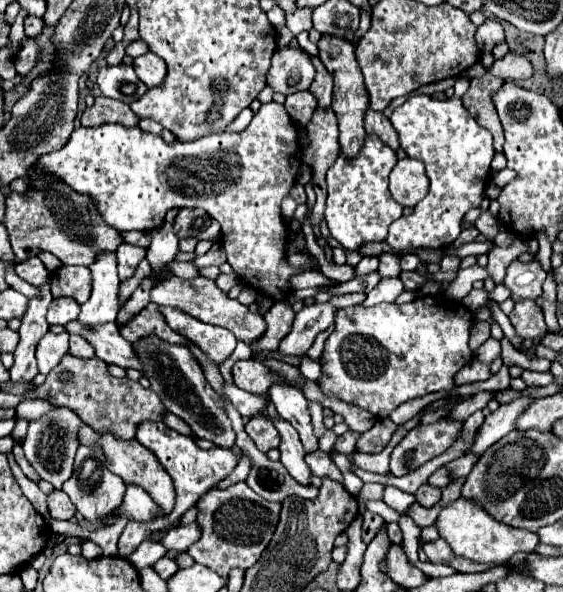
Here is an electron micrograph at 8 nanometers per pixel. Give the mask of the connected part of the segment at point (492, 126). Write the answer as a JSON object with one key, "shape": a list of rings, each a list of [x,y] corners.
{"shape":[[[485,74],[483,78],[471,78],[469,90],[463,94],[463,106],[467,112],[493,134],[495,152],[501,152],[503,142],[503,126],[497,118],[497,110],[493,106],[493,94],[503,86],[501,78],[493,78]]]}

